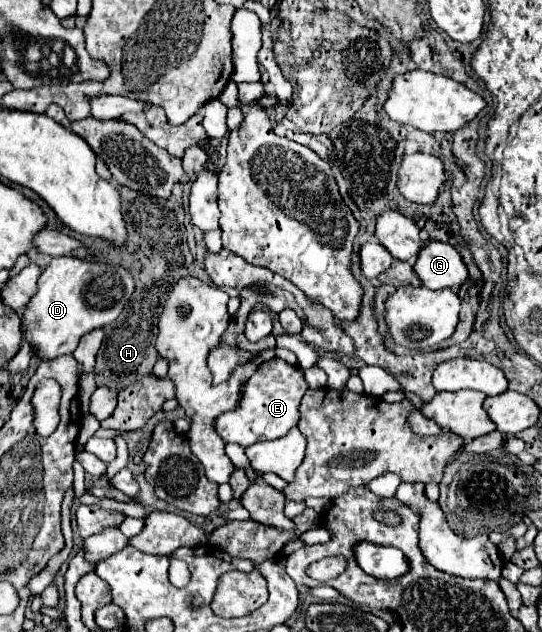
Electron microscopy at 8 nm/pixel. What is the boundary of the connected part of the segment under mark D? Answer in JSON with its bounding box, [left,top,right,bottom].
[24,255,134,359]

